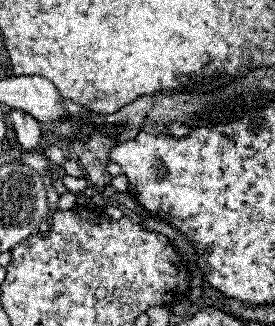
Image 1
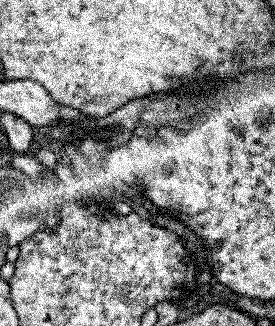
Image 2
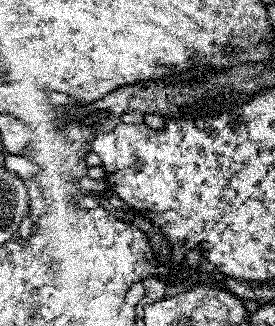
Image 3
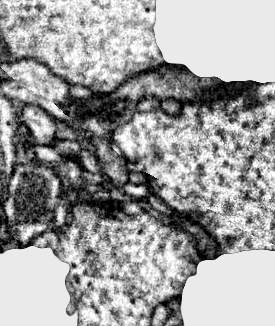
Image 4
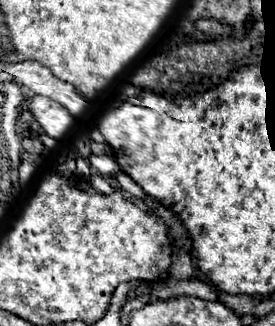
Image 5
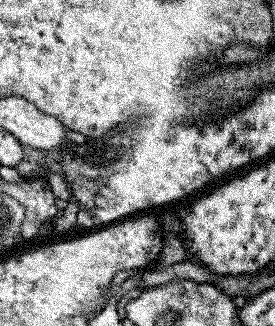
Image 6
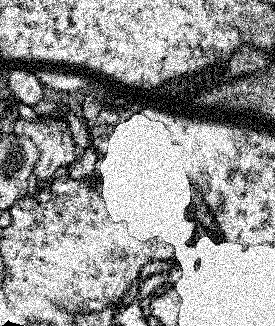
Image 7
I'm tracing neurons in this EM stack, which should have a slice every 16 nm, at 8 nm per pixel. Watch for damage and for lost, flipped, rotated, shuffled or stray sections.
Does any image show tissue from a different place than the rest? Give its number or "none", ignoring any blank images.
none

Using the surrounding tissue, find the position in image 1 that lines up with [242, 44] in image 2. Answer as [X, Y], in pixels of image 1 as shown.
[250, 40]

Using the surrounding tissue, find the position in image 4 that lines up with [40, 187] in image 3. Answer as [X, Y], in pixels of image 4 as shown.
[70, 178]

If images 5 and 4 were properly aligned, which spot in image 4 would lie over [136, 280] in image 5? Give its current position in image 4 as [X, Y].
[172, 297]

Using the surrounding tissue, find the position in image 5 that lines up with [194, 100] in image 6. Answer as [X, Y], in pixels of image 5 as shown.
[164, 68]

